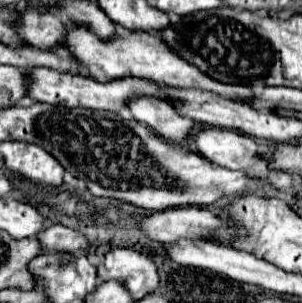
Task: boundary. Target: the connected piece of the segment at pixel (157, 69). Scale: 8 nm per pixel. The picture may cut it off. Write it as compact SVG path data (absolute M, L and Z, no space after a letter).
M73 27L67 33L67 49L87 67L89 77L97 81L107 79L121 79L121 77L143 77L153 79L155 83L163 83L167 87L179 87L179 89L205 89L211 93L219 93L223 97L239 99L249 103L253 91L243 85L227 85L211 79L209 75L203 75L203 71L197 71L197 67L191 67L185 59L179 59L167 43L163 43L161 35L153 33L125 33L125 37L115 35L109 41L101 41L95 33L91 33L85 27Z

